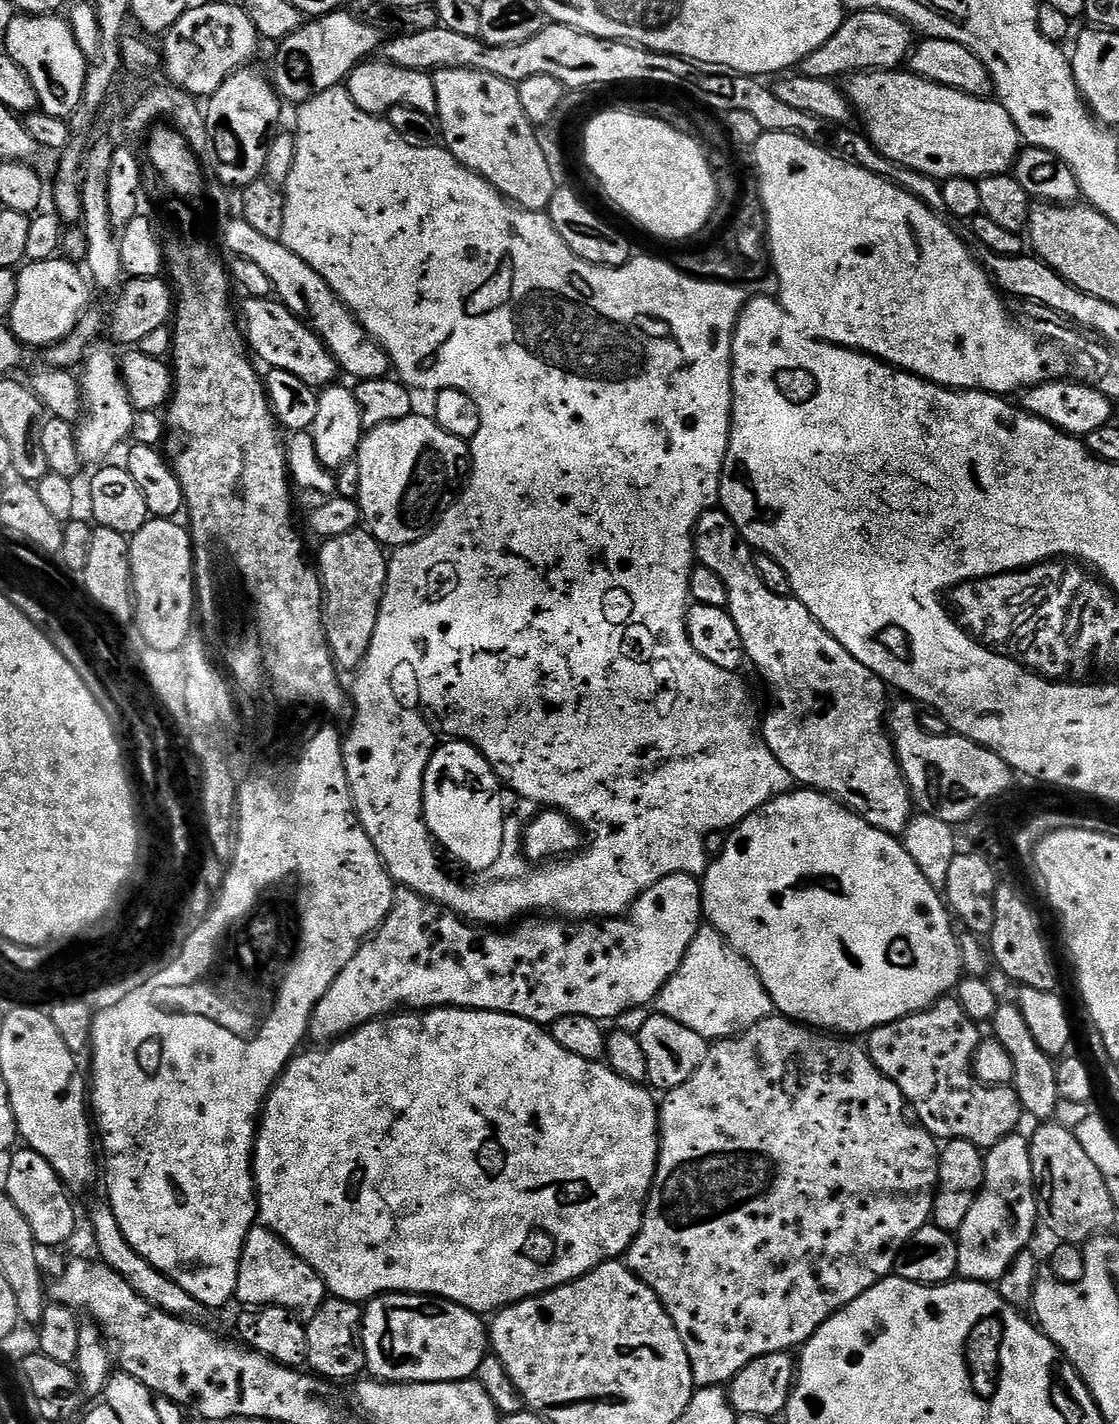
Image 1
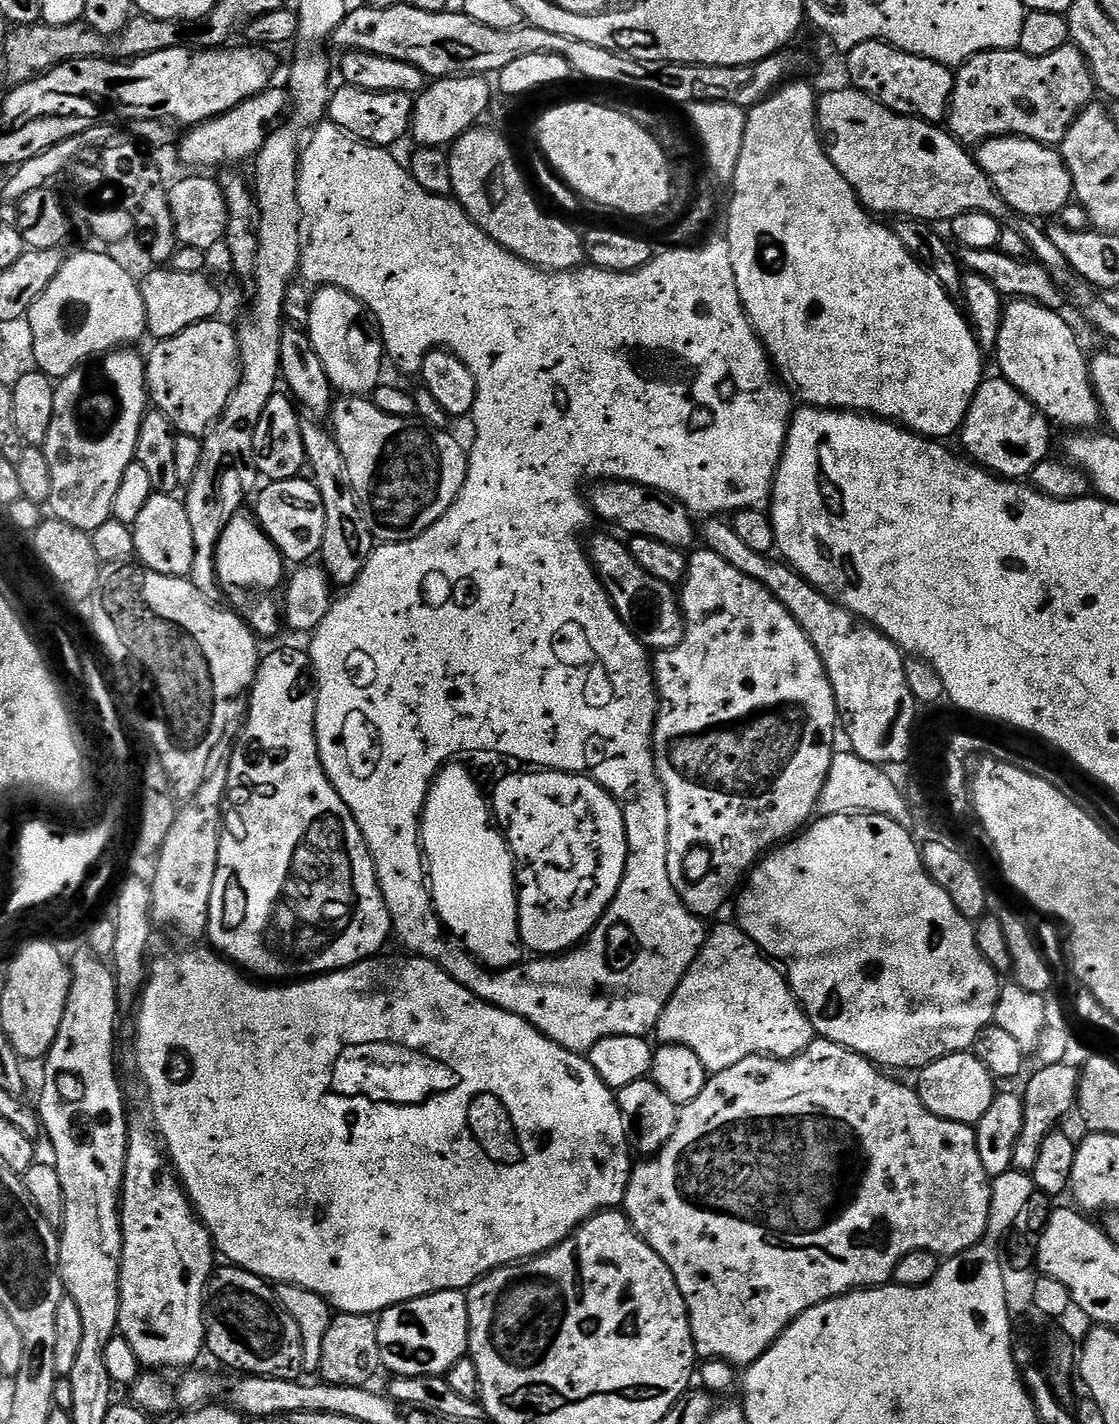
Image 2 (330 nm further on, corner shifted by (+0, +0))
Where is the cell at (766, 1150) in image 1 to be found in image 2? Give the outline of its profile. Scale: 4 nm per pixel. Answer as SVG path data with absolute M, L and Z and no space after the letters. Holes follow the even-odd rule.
M819 1038L812 1040L810 1046L806 1046L806 1050L802 1050L802 1054L792 1056L788 1060L780 1060L776 1056L751 1056L750 1058L742 1058L742 1062L736 1063L735 1066L730 1066L730 1070L711 1073L706 1082L706 1086L702 1090L702 1094L698 1094L698 1098L694 1098L694 1102L685 1104L679 1109L676 1117L676 1125L674 1126L674 1134L666 1142L666 1146L662 1146L662 1150L656 1153L655 1156L641 1159L639 1163L633 1167L632 1176L628 1180L628 1189L624 1195L622 1211L632 1224L632 1229L646 1242L646 1246L650 1246L650 1250L654 1250L654 1254L658 1254L658 1258L662 1258L662 1262L666 1262L666 1266L670 1266L670 1270L674 1274L674 1282L678 1282L678 1290L684 1295L686 1310L688 1311L688 1321L692 1327L692 1341L696 1347L697 1357L703 1358L705 1361L723 1360L725 1364L733 1366L747 1366L753 1364L755 1360L762 1358L762 1354L766 1354L766 1350L770 1350L770 1346L773 1342L775 1342L807 1308L813 1308L822 1302L833 1300L835 1296L845 1296L847 1292L874 1288L881 1284L889 1283L889 1281L892 1280L892 1271L894 1271L898 1266L898 1262L906 1254L917 1252L918 1250L926 1250L927 1252L933 1252L938 1257L947 1258L957 1256L959 1252L964 1252L967 1248L972 1248L975 1244L983 1240L984 1234L988 1230L988 1219L990 1218L992 1181L982 1166L982 1158L978 1158L978 1142L976 1141L975 1127L970 1124L950 1122L946 1118L938 1118L934 1114L930 1114L930 1110L926 1110L926 1106L922 1106L920 1095L916 1093L915 1087L908 1085L907 1088L906 1085L899 1084L898 1081L891 1080L888 1076L891 1075L885 1074L877 1065L873 1064L871 1060L867 1060L866 1057L858 1055L857 1052L851 1052L849 1048L843 1048L834 1042L821 1040Z

